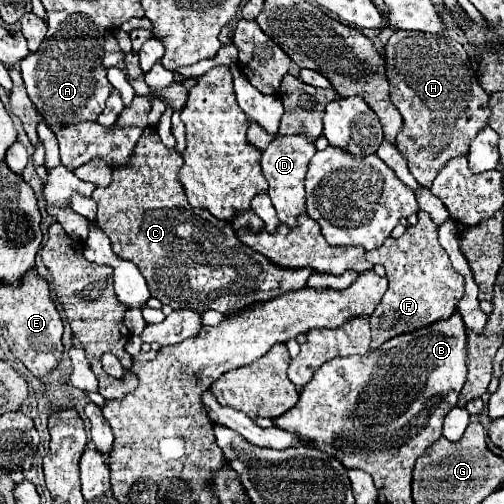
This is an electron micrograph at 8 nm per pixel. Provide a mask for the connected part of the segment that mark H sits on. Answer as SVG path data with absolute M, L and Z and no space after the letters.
M394 31L384 47L390 99L404 119L396 147L422 187L430 187L446 161L468 153L470 141L488 125L488 95L480 87L466 49L438 33Z

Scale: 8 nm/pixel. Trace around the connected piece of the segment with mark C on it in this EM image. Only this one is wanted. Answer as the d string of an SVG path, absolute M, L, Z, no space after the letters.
M146 127L130 165L116 167L112 183L92 193L98 205L98 227L108 235L116 255L138 265L152 297L172 305L172 309L194 309L196 313L214 309L232 315L250 303L304 289L314 269L284 269L272 263L266 255L246 247L234 235L230 223L218 221L206 209L196 209L186 201L178 181L182 163L182 155L176 149L166 149L156 129Z

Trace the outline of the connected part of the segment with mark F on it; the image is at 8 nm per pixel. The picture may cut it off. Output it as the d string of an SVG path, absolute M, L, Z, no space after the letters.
M420 211L418 223L408 227L400 239L388 237L382 249L374 249L374 253L366 253L370 263L380 263L386 269L388 291L382 301L376 305L376 311L370 315L372 327L372 349L378 349L384 341L420 329L422 325L430 325L438 319L450 317L456 309L458 301L464 295L464 279L454 271L446 251L438 243L436 225L430 221L430 215Z

